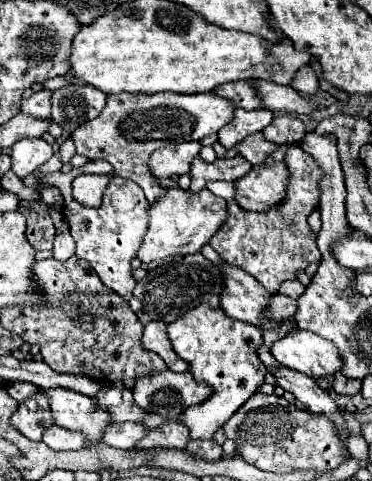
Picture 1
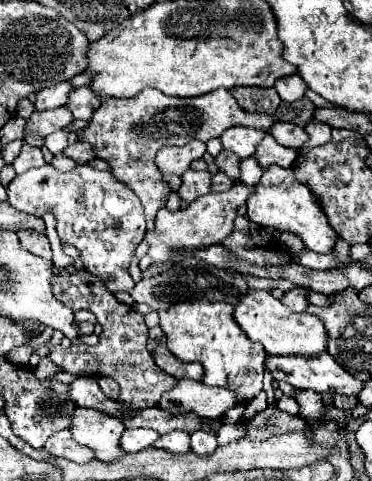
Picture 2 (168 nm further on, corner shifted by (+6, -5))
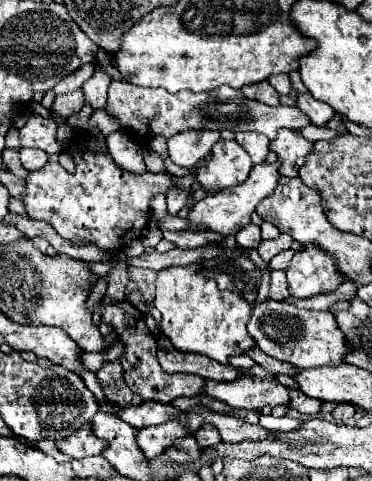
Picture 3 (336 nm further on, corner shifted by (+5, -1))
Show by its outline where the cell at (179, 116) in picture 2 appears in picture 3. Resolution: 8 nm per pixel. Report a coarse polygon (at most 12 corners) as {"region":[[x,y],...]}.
{"region":[[112,81],[106,111],[122,133],[302,129],[270,107],[222,85],[168,93]]}

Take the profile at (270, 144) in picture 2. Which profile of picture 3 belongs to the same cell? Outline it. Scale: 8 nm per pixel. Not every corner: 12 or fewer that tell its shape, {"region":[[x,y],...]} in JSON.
{"region":[[292,129],[270,141],[280,175],[298,175],[312,143]]}

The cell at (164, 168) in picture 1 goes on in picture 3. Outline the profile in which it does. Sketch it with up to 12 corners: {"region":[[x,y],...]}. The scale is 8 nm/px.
{"region":[[186,131],[168,139],[168,157],[194,167],[220,139],[218,131]]}

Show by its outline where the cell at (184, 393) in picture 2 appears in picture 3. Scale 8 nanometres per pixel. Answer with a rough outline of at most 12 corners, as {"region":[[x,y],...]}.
{"region":[[206,379],[202,395],[236,409],[290,403],[278,381]]}

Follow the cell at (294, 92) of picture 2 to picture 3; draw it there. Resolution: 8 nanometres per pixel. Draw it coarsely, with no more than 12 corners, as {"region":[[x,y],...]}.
{"region":[[286,73],[272,75],[272,87],[278,95],[292,93],[292,81]]}

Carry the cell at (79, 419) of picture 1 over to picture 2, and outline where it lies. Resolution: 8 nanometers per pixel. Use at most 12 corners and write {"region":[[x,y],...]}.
{"region":[[75,409],[73,439],[101,461],[121,459],[123,421]]}

